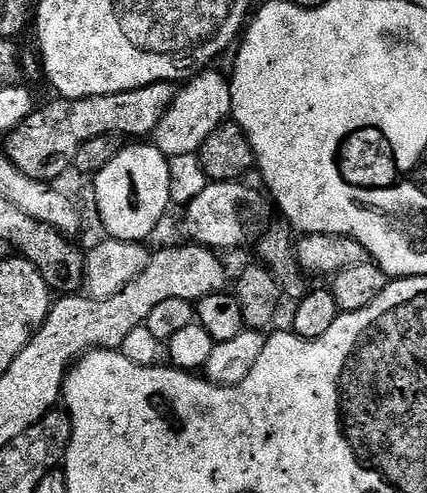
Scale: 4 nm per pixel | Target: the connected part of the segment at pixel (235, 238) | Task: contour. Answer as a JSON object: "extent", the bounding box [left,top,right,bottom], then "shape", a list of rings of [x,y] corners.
{"extent":[185,181,267,252],"shape":[[[241,181],[210,182],[204,192],[185,207],[186,230],[190,233],[191,243],[208,246],[215,252],[234,250],[245,244],[250,225],[260,225],[266,214],[267,199],[262,199],[256,191],[242,185],[246,184]]]}

